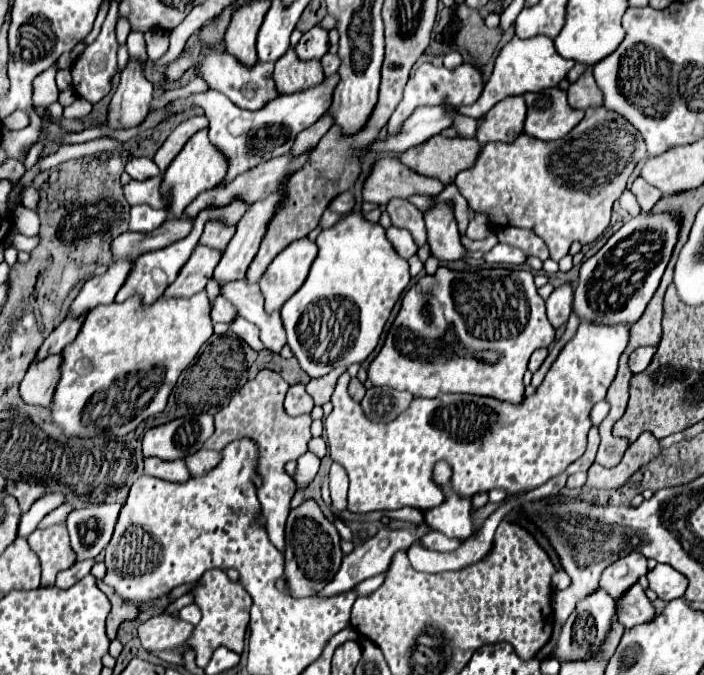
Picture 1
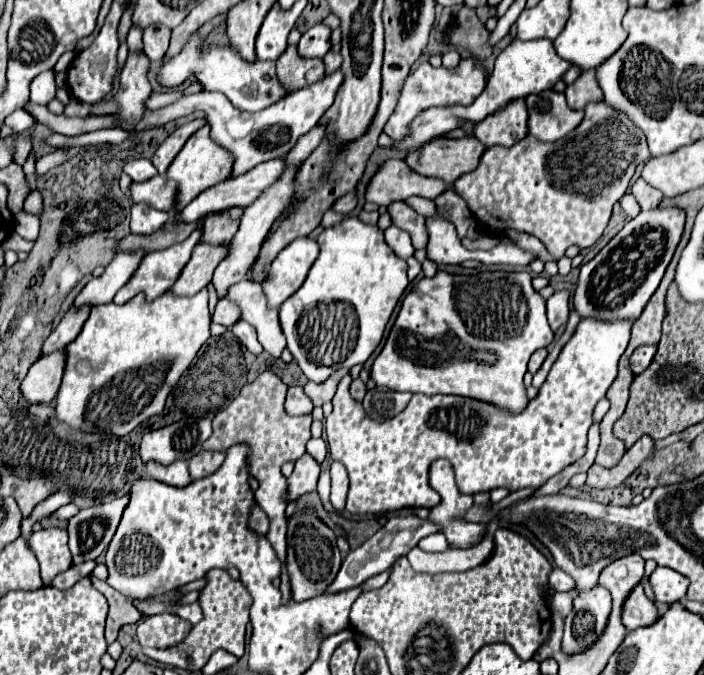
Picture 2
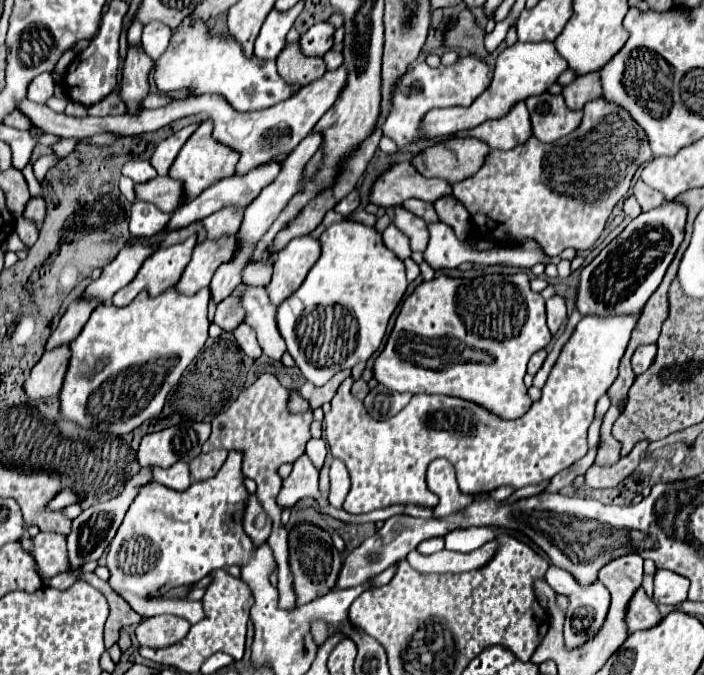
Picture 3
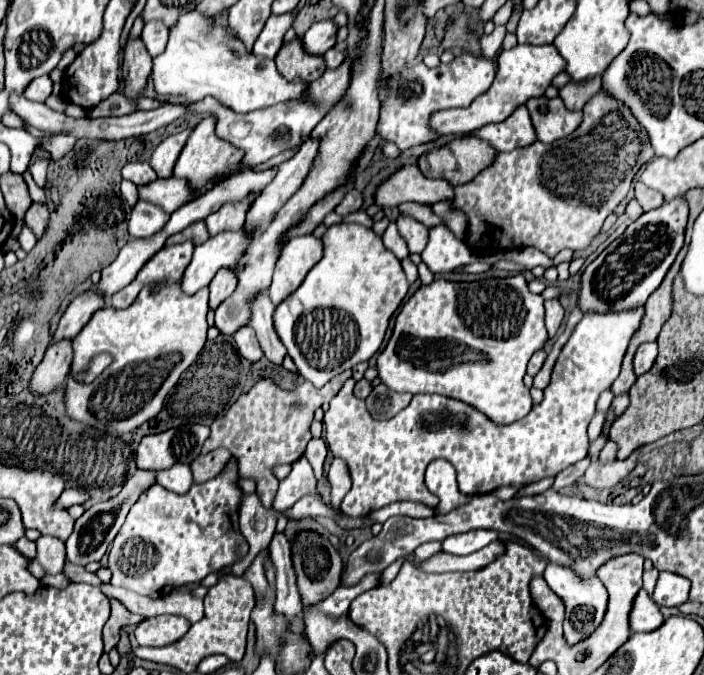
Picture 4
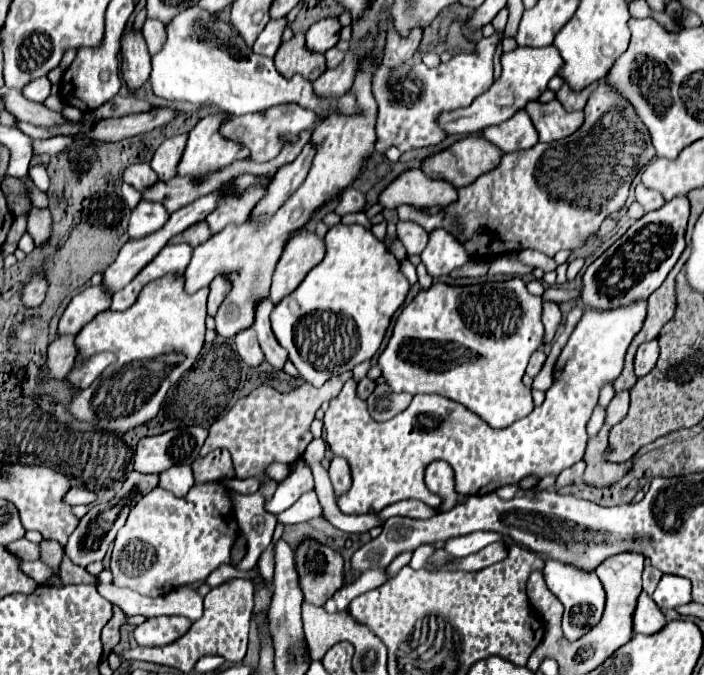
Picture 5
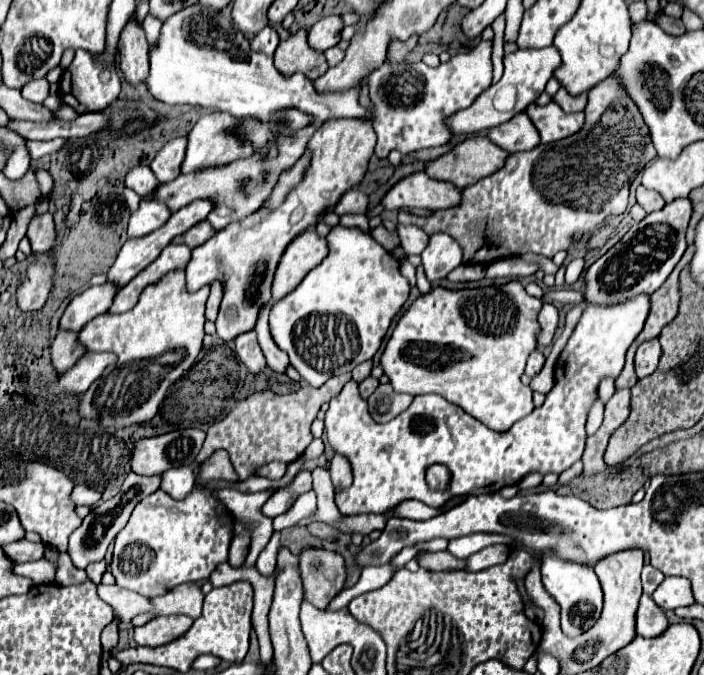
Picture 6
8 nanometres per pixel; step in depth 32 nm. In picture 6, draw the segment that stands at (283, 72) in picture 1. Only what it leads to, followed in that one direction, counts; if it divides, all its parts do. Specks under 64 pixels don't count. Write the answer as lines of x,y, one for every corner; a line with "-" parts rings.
300,28
296,34
290,34
290,38
278,44
274,52
274,64
284,76
304,72
310,80
316,80
328,70
324,54
316,52
308,44
308,28

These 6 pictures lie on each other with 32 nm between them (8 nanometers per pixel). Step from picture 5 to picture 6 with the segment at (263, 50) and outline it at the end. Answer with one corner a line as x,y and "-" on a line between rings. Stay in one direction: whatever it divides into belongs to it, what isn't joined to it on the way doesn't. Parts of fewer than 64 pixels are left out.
264,28
260,30
252,40
250,40
250,46
254,48
254,52
264,52
266,56
272,56
276,46
278,46
278,34
272,30
272,28

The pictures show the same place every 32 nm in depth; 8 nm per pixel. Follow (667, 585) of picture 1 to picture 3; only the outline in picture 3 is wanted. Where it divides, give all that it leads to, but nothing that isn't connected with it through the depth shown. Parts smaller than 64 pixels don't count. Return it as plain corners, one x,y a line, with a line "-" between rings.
658,570
654,578
654,600
658,604
668,604
668,606
678,606
686,600
688,596
688,578
668,572
668,570

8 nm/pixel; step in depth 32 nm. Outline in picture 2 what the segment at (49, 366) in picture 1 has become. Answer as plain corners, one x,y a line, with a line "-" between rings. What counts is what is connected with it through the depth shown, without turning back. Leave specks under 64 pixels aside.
66,350
50,352
48,356
42,356
28,372
28,376
22,382
22,394
28,402
40,404
50,402
56,398
56,392
60,388
60,380
64,374
66,364

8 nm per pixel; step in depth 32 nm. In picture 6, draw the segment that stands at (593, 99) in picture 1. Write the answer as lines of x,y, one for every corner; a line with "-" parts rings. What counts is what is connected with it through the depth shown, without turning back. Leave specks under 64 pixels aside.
560,88
554,94
554,102
564,110
564,112
582,112
586,108
586,94
582,96
570,96
564,88

